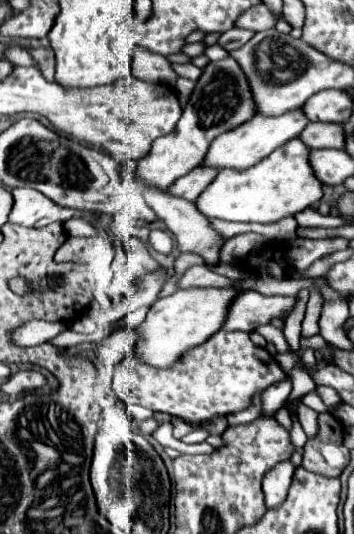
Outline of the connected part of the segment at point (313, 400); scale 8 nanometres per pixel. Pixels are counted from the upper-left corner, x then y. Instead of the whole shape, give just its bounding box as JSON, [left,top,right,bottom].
[301,392,327,412]

